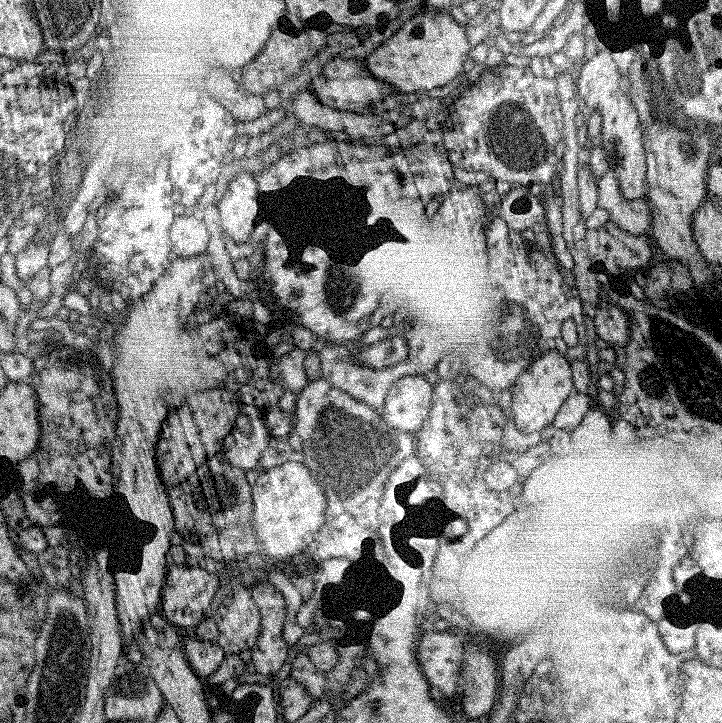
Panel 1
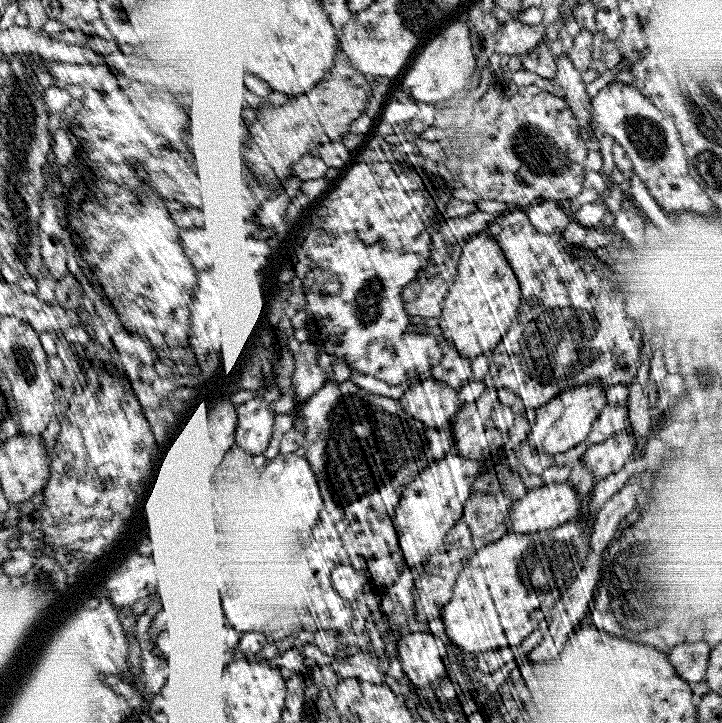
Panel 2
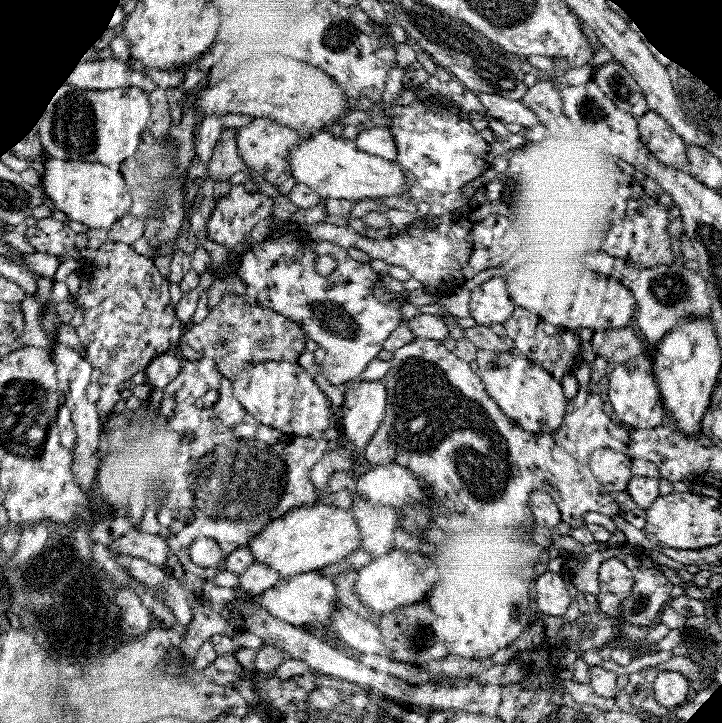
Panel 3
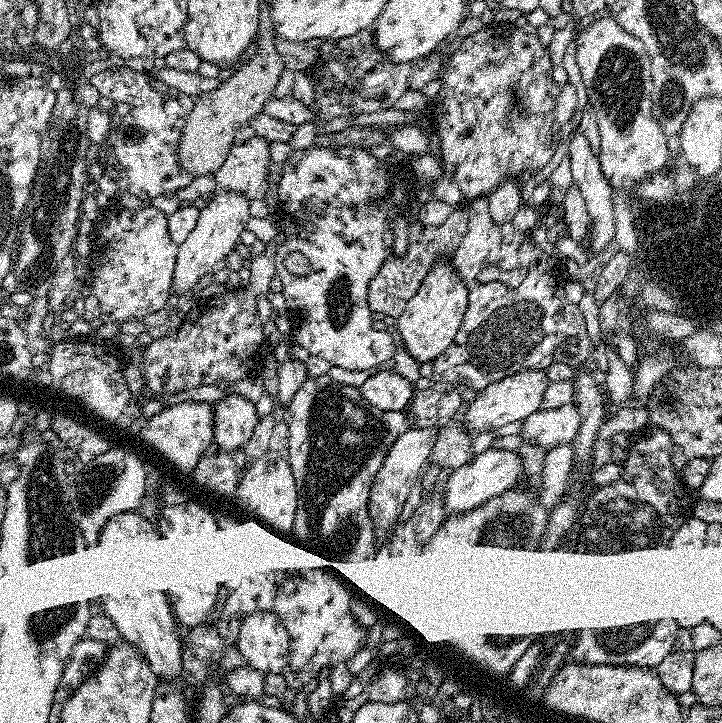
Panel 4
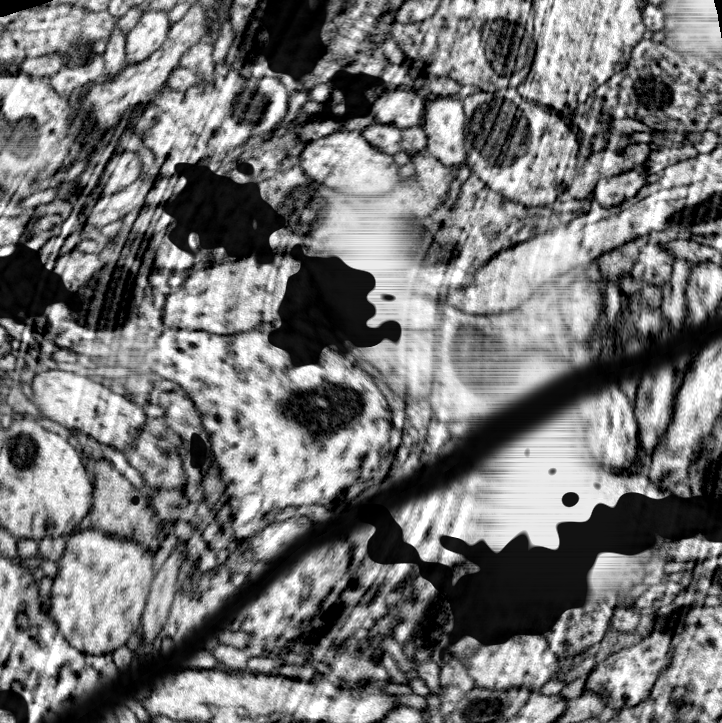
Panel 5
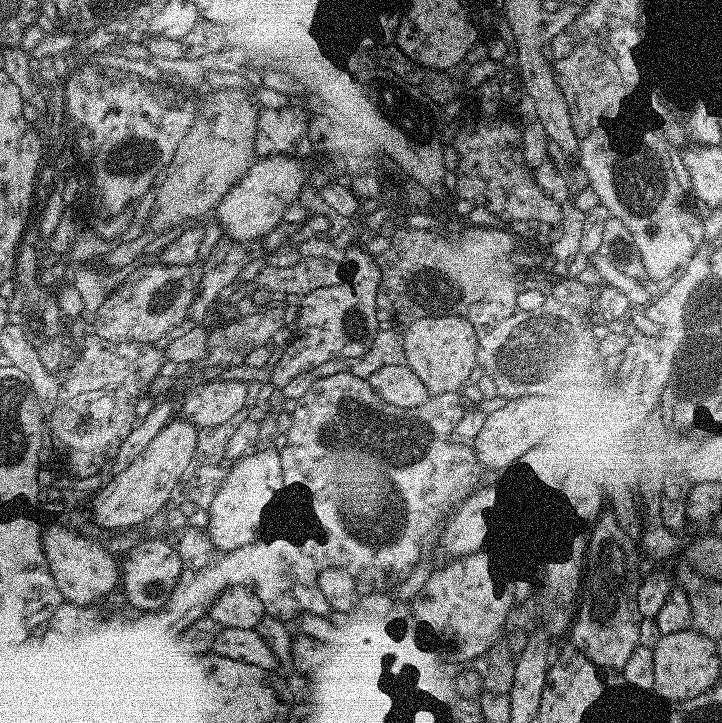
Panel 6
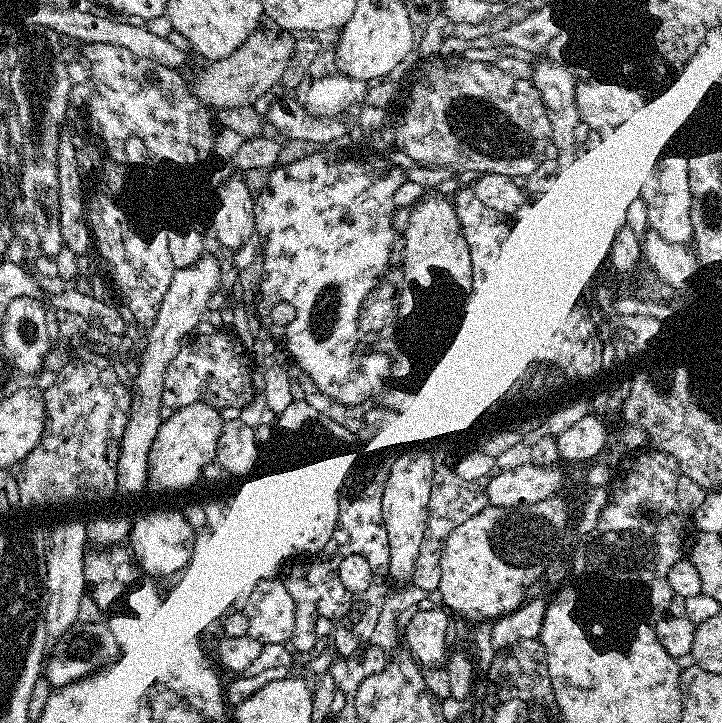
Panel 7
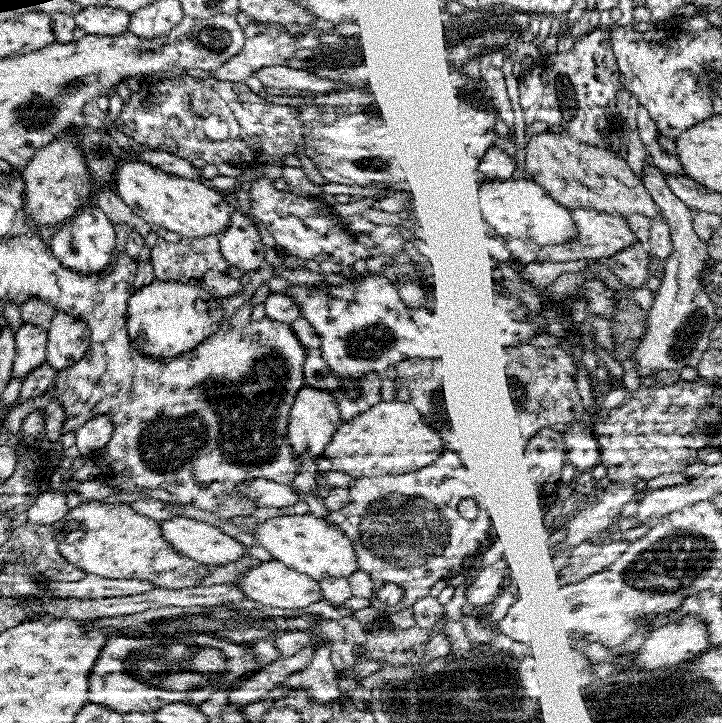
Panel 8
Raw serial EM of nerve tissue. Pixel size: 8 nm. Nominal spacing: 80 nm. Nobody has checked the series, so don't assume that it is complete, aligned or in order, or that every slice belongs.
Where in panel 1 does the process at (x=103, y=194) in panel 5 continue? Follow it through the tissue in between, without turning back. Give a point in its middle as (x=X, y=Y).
(x=632, y=214)

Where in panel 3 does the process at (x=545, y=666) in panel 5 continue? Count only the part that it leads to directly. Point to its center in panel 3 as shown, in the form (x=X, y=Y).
(x=657, y=138)

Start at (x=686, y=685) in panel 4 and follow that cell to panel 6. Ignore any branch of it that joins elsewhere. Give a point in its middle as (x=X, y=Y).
(x=640, y=671)

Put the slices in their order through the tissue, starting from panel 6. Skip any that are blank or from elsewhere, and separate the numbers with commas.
6, 8, 3, 4, 2, 7, 1, 5

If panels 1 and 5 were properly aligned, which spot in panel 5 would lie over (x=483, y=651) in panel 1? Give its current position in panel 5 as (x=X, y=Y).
(x=599, y=163)

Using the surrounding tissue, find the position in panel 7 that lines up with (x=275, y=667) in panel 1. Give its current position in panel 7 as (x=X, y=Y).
(x=313, y=654)

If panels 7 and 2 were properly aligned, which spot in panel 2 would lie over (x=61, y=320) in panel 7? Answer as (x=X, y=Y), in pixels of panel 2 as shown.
(x=57, y=342)

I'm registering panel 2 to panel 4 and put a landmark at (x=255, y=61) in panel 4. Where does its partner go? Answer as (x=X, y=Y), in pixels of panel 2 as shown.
(x=328, y=86)

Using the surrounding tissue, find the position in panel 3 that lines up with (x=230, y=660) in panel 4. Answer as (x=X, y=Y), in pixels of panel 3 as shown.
(x=643, y=466)

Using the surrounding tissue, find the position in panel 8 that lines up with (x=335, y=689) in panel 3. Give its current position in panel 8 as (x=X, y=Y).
(x=214, y=644)

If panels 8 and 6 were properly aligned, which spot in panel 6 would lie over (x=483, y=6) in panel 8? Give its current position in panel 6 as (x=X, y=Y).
(x=10, y=268)

